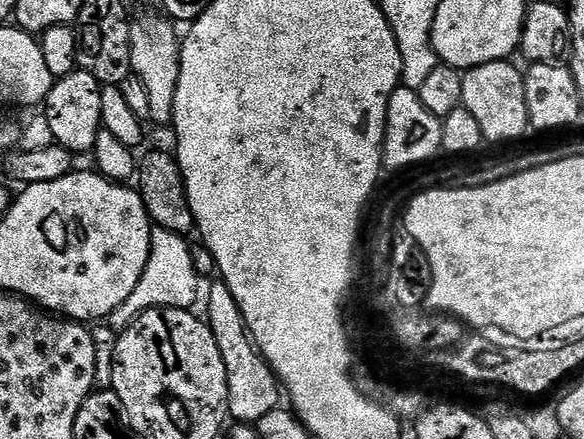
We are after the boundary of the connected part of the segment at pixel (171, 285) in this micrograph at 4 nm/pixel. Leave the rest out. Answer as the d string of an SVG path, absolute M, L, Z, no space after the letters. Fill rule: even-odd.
M154 228L151 235L151 251L147 267L135 283L135 291L117 310L109 314L107 324L114 331L126 329L143 311L148 309L187 309L192 310L197 301L197 265L193 262L193 253L189 250L188 240L184 236L169 230Z

